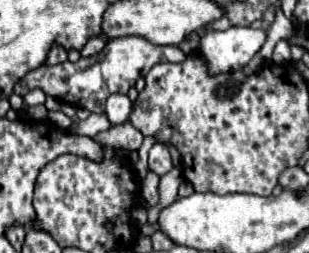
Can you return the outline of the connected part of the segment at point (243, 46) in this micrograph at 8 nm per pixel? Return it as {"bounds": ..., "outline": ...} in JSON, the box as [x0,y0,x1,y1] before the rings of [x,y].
{"bounds":[200,27,266,73],"outline":[[[230,27],[226,31],[208,31],[200,39],[200,53],[212,73],[232,73],[242,69],[266,43],[264,29]]]}

